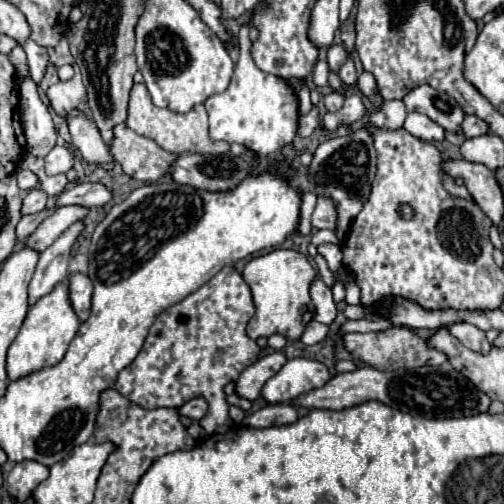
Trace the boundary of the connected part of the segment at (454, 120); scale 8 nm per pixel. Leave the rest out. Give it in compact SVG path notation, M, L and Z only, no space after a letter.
M418 85L410 93L406 93L406 97L402 101L404 101L408 113L410 111L424 113L426 117L430 117L434 123L438 123L446 131L452 131L452 133L460 131L464 111L446 93L436 91L430 85Z

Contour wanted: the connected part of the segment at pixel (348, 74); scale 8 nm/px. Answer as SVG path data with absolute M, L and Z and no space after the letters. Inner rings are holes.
M348 55L348 61L342 65L342 69L338 71L340 79L348 85L348 87L356 87L356 79L358 79L358 71L356 71L356 65L354 65L354 59L352 55Z

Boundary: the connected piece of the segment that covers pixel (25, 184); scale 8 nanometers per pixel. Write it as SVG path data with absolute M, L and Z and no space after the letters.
M30 169L18 171L18 173L16 173L16 179L18 179L18 187L20 187L22 191L30 191L30 189L34 189L36 183L38 183L36 173L32 173Z

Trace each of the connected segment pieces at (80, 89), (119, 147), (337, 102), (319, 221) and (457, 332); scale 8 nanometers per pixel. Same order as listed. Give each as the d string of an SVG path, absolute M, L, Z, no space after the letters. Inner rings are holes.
M80 71L70 81L58 81L50 85L48 89L48 101L50 107L60 115L66 117L70 111L88 111L88 97L86 97L86 87L82 83Z
M124 123L114 125L110 149L114 161L122 165L124 173L144 183L160 181L170 173L170 165L178 159L176 153L164 151L158 143L134 133Z
M338 91L324 95L324 105L326 105L328 111L338 111L342 107L342 103L344 103L344 95L338 93Z
M320 197L312 213L312 227L314 229L334 229L334 225L336 225L336 207L330 199Z
M454 323L450 325L450 333L468 349L478 351L478 353L488 353L488 341L486 341L486 333L480 331L478 327L470 325L470 323Z

